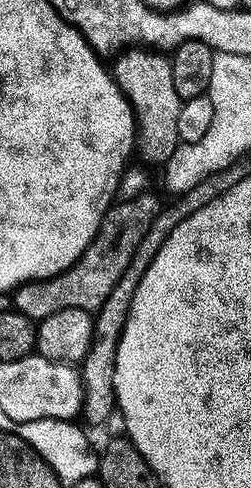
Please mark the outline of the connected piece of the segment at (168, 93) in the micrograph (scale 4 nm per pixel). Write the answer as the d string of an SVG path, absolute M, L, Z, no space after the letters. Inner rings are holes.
M129 49L116 56L112 64L111 74L117 80L122 93L129 98L129 103L137 114L137 134L139 136L139 155L146 159L144 162L168 164L169 159L176 154L182 141L179 135L179 115L183 106L182 99L175 91L175 80L172 77L173 64L164 54L152 49Z

